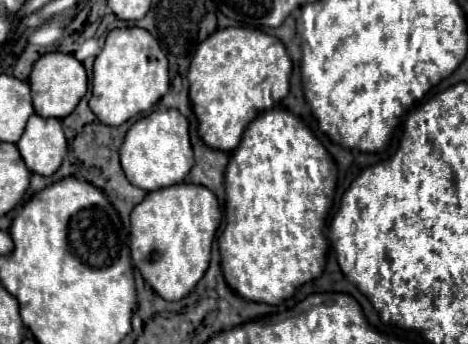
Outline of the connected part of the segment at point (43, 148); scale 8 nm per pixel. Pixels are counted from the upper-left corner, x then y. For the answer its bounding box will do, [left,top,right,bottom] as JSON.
[17,114,67,176]

